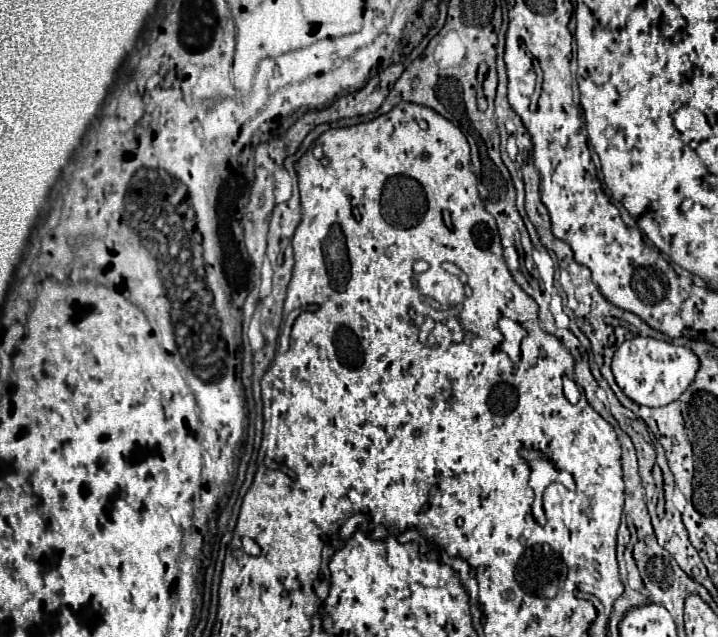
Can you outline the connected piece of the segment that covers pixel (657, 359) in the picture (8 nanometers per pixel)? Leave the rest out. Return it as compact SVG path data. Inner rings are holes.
M634 337L624 341L612 361L612 373L618 387L638 405L662 407L676 401L694 381L700 361L690 347L672 345L652 337Z

